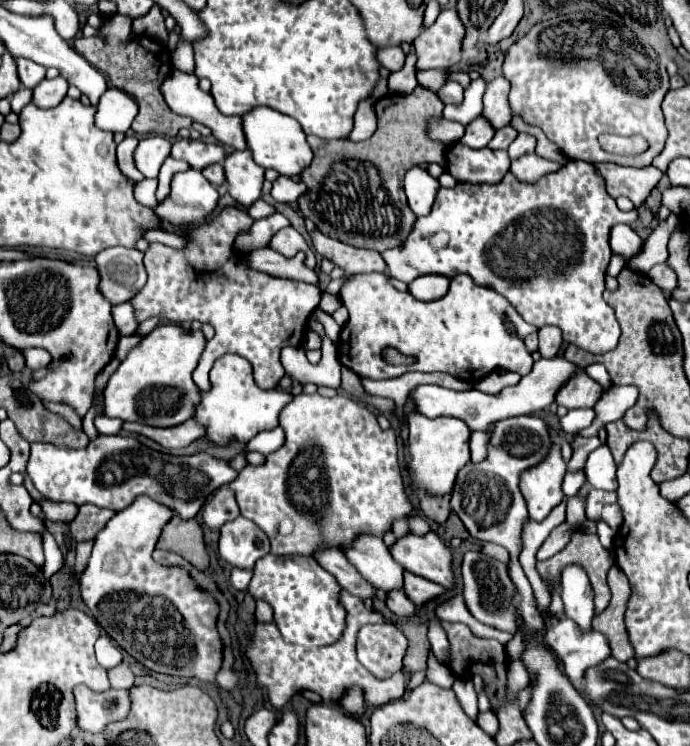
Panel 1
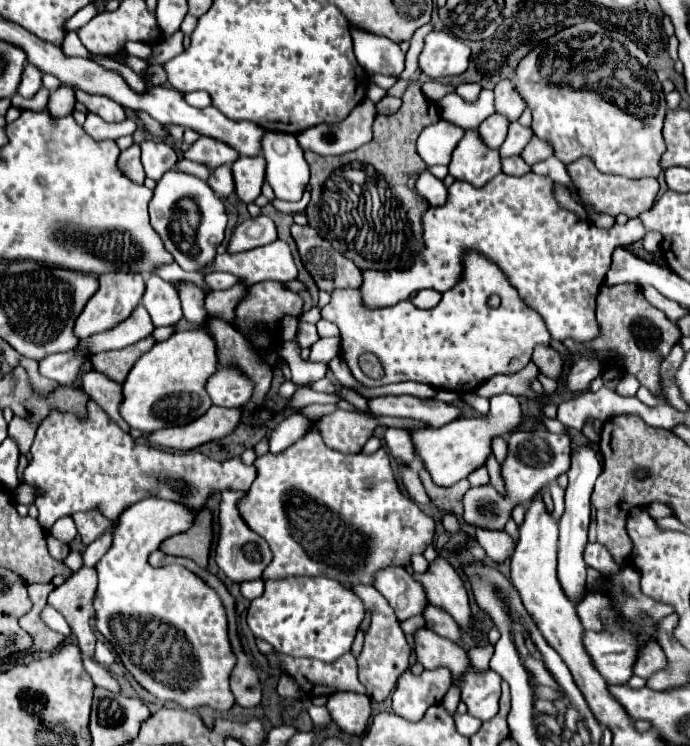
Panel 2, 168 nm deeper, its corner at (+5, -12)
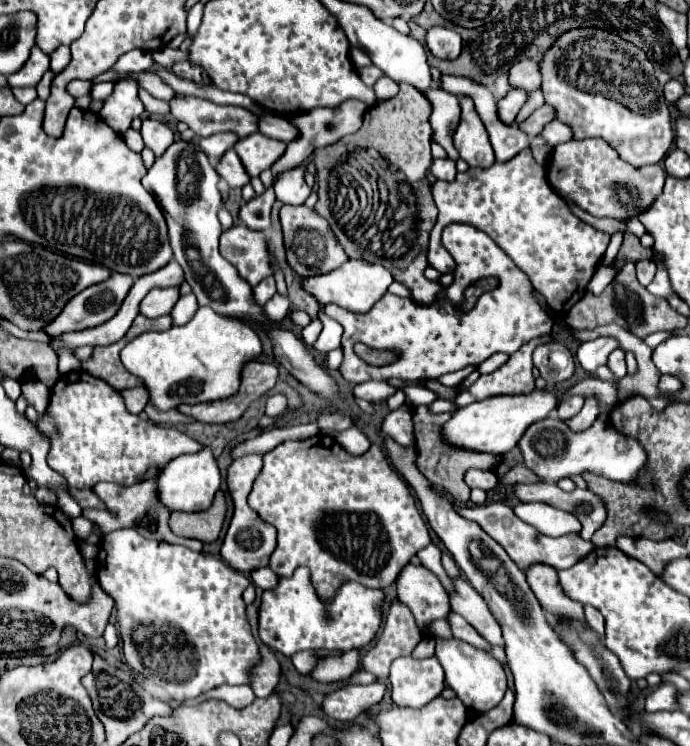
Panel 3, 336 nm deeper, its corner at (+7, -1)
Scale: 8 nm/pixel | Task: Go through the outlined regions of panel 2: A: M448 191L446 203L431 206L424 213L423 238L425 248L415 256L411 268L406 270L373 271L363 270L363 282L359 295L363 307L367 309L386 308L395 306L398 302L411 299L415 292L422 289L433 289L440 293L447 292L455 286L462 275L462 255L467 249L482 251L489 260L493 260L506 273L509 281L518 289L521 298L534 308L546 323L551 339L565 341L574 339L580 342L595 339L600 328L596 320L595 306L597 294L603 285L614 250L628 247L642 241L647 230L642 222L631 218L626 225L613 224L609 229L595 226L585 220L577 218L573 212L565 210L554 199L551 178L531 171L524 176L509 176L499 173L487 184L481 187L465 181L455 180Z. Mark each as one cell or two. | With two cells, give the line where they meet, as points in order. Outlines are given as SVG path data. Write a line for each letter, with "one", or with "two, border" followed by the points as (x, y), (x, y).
A: one

